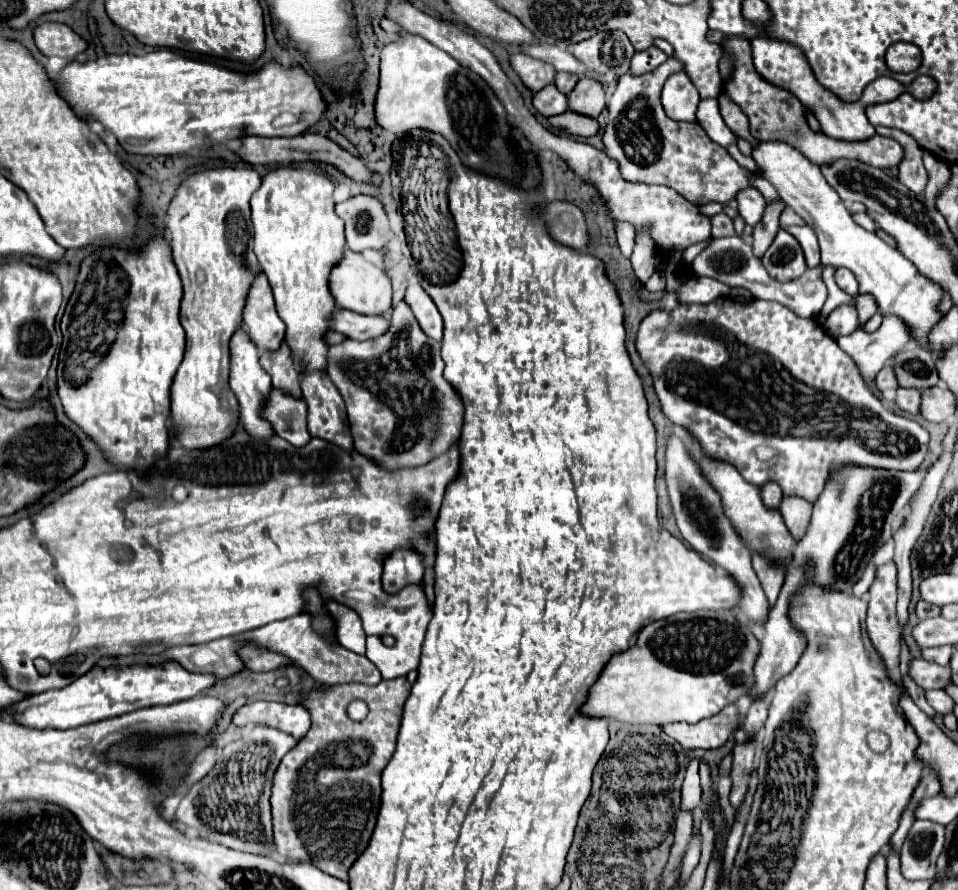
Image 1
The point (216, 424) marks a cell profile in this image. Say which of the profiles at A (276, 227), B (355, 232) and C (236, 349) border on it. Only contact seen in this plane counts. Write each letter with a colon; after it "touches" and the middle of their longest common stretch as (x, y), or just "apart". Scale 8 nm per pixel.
A: touches (252, 225)
B: apart
C: touches (229, 373)

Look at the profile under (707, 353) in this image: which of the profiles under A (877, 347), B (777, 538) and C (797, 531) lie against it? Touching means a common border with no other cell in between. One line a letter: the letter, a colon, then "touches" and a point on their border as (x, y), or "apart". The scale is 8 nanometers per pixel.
A: touches (853, 360)
B: touches (723, 462)
C: touches (800, 497)

